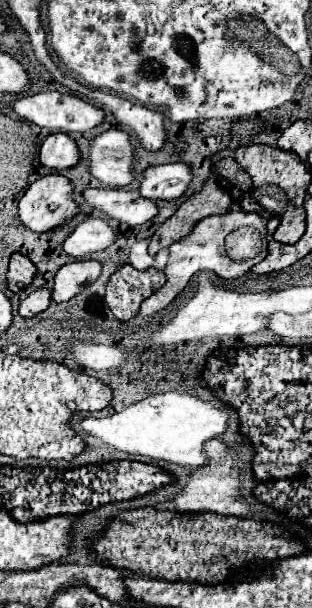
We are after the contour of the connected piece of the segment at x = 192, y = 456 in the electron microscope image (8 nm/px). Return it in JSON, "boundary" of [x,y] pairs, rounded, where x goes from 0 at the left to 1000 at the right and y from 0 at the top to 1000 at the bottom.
{"boundary":[[[532,645],[532,648],[494,648],[474,651],[410,671],[397,671],[378,681],[301,688],[276,684],[263,688],[263,704],[276,714],[321,720],[327,727],[365,734],[385,743],[404,743],[417,750],[455,750],[487,757],[519,757],[571,766],[647,766],[660,760],[647,730],[667,720],[686,720],[724,707],[731,684],[705,678],[692,668],[635,658],[609,648],[577,645]]]}

